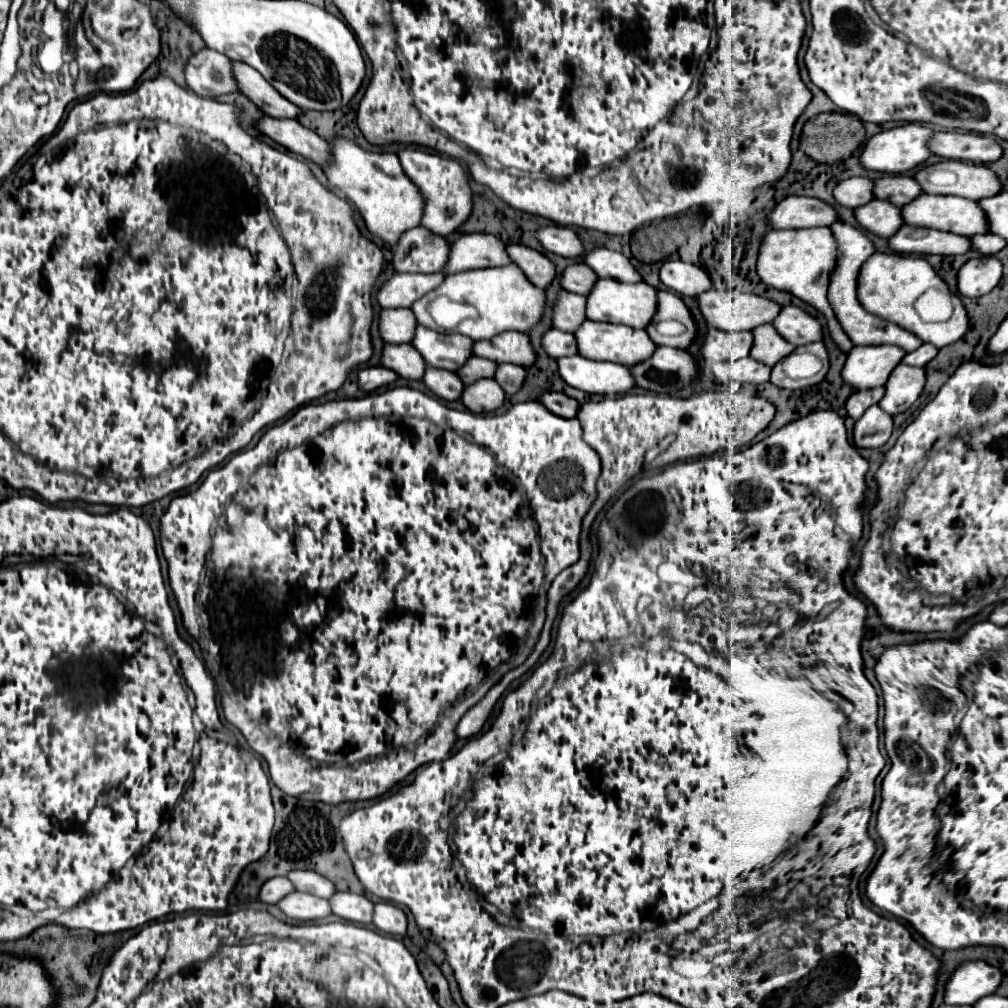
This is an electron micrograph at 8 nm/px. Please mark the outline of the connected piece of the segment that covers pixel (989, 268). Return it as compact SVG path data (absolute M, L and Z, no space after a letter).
M983 256L969 260L959 270L959 292L967 298L979 298L983 294L989 294L1003 276L1003 264L995 256Z

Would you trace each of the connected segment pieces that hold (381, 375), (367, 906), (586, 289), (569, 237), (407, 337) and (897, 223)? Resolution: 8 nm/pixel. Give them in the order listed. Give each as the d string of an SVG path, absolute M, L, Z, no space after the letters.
M371 366L371 368L363 368L359 370L359 386L365 390L365 392L371 392L371 390L377 390L381 386L389 386L397 380L397 372L389 370L389 368L383 368L383 366Z
M337 892L333 898L329 898L333 914L337 914L343 920L369 924L373 920L373 902L367 900L361 894L353 892Z
M585 262L569 266L561 278L561 284L567 292L575 292L583 296L587 296L593 290L595 282L597 282L597 274Z
M547 226L537 232L539 242L545 250L565 256L565 258L581 258L585 256L585 248L579 240L579 236L571 228L563 226Z
M407 308L399 310L383 310L379 320L379 332L389 344L409 344L413 342L417 328L415 314Z
M871 200L869 204L855 208L855 216L863 228L883 238L891 238L893 232L905 224L901 208L887 200Z

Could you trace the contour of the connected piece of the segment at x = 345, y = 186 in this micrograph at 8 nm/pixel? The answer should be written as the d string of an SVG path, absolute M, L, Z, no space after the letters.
M333 140L333 166L325 168L325 176L329 178L335 192L349 198L349 202L359 210L365 226L383 238L387 244L397 244L399 238L421 224L425 200L417 184L405 174L397 154L391 152L365 152L351 140Z

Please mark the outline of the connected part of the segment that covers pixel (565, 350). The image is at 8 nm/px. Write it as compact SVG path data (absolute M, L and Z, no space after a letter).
M551 328L545 336L543 336L543 348L547 350L549 356L555 358L563 358L563 356L575 356L577 354L577 340L573 334L569 332L561 332Z

